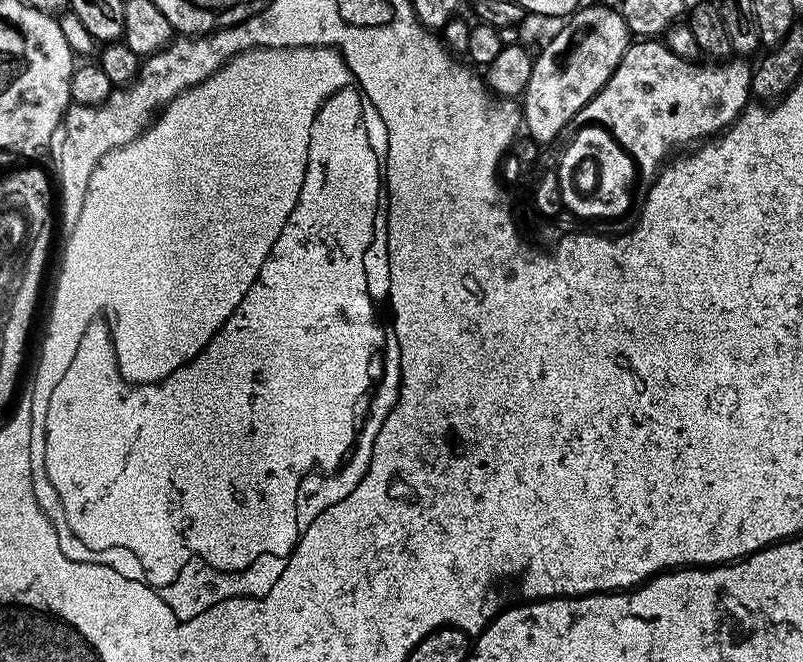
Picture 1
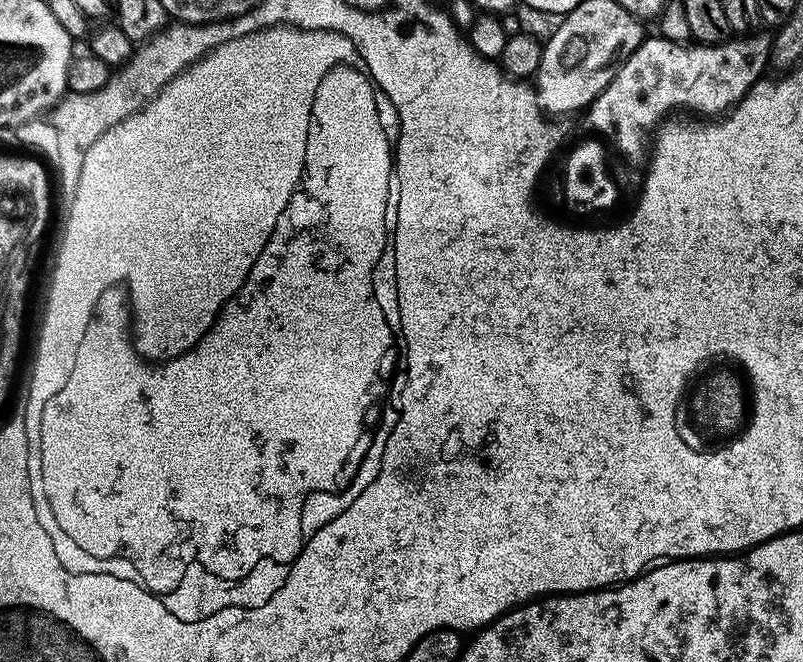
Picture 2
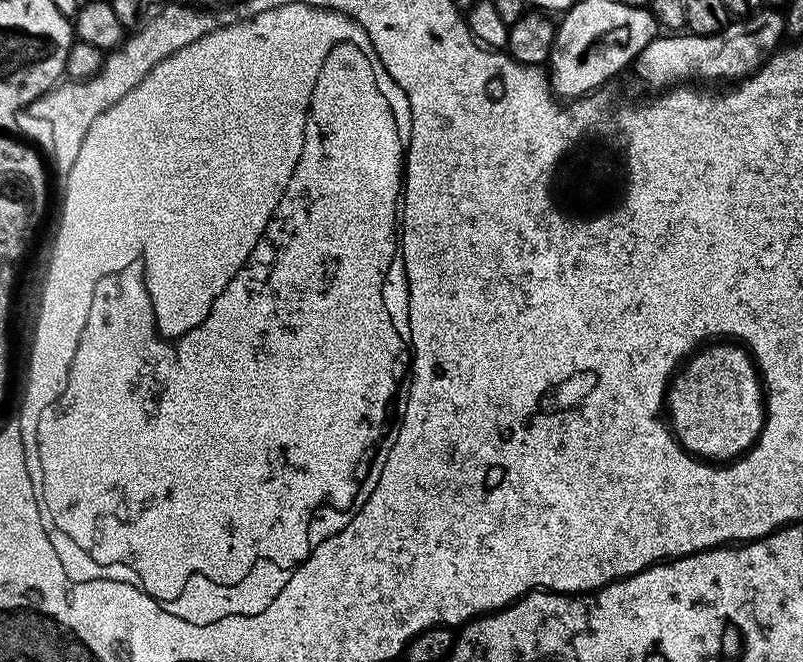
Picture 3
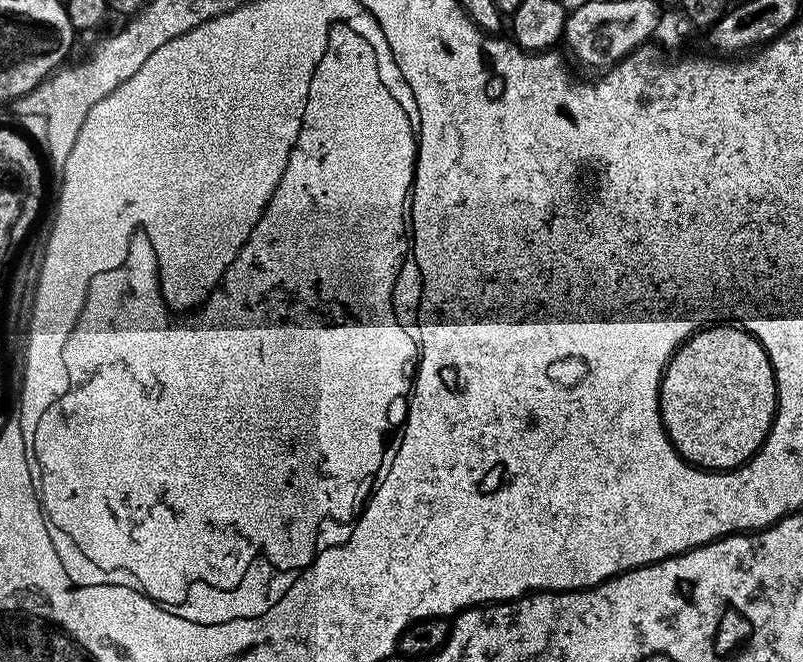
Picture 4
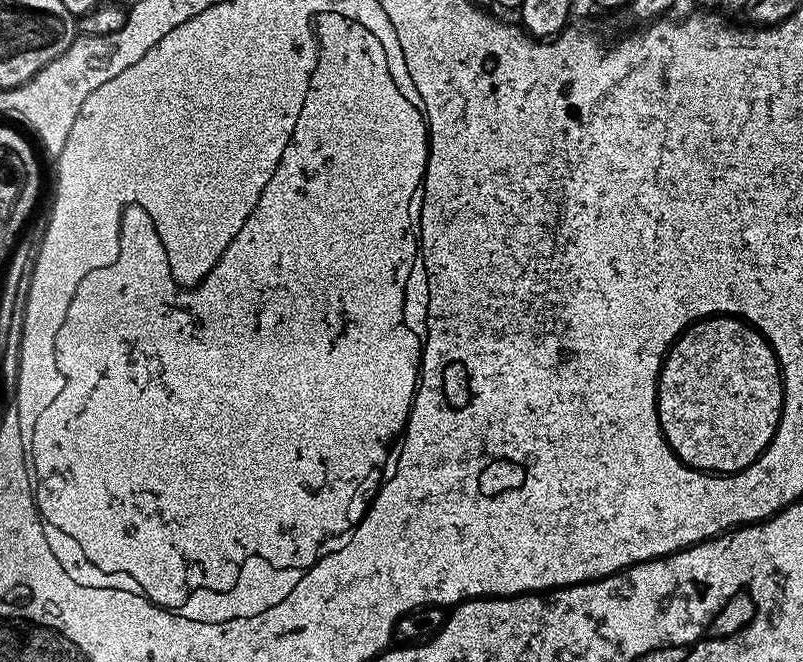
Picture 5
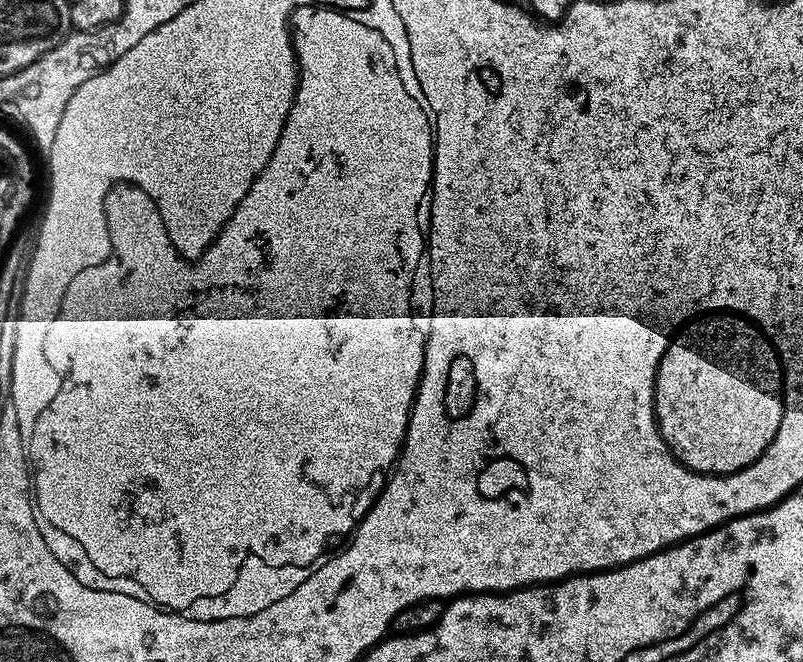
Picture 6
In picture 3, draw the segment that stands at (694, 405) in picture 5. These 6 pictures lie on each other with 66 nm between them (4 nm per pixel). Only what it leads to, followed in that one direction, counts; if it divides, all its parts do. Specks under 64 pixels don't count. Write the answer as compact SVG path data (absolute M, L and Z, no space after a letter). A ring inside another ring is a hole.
M719 331L702 333L698 337L690 338L688 345L678 353L677 357L674 358L672 368L670 369L670 398L668 399L668 413L670 414L670 423L678 430L678 436L686 442L686 452L698 456L700 460L708 462L710 458L714 456L732 456L736 452L740 452L748 442L756 442L758 436L762 434L760 432L760 396L758 396L758 384L756 384L756 378L754 378L754 372L752 372L752 366L750 362L746 360L750 356L750 346L744 344L744 342L738 342L736 335L733 331Z

